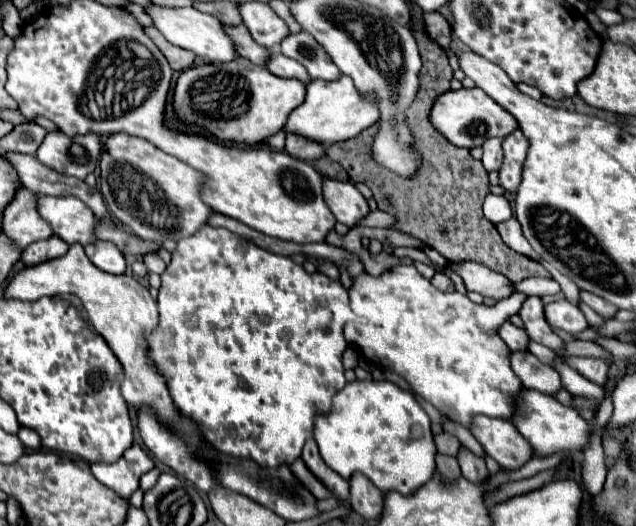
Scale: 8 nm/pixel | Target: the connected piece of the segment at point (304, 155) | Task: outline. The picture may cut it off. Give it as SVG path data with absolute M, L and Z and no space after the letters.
M289 133L287 135L287 145L285 145L285 151L301 161L313 161L313 159L319 159L325 155L325 147L321 143L315 143L315 141L309 141L305 137L299 137L299 135L293 135Z

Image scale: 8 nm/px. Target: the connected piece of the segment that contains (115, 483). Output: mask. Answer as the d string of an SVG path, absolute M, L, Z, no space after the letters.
M133 443L119 461L115 463L93 463L91 471L93 475L107 485L109 489L115 489L117 495L123 499L129 499L133 491L139 489L139 479L143 473L151 471L155 467L153 457L137 443Z

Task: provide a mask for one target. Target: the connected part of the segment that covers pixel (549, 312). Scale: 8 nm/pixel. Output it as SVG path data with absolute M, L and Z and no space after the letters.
M563 299L561 303L555 301L545 305L545 319L551 327L567 331L567 333L581 333L589 327L581 309L569 303L567 299Z

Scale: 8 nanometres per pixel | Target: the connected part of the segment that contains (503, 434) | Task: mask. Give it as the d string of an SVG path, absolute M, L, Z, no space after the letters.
M475 417L471 433L503 469L519 469L533 457L529 441L507 419Z

